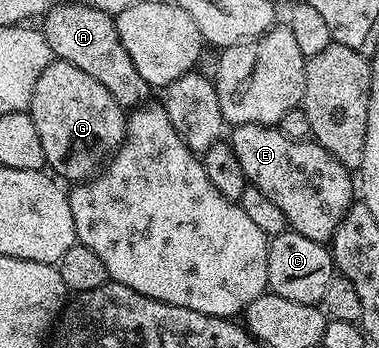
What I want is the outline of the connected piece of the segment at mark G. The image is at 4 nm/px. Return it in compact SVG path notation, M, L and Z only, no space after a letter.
M53 59L52 63L46 66L46 70L38 74L38 82L34 82L34 90L26 111L38 130L45 165L49 169L57 168L68 182L84 182L95 177L101 165L124 142L125 109L113 98L110 90L102 86L102 82L90 78L90 74L78 70L78 66L70 66L70 62L65 60Z

